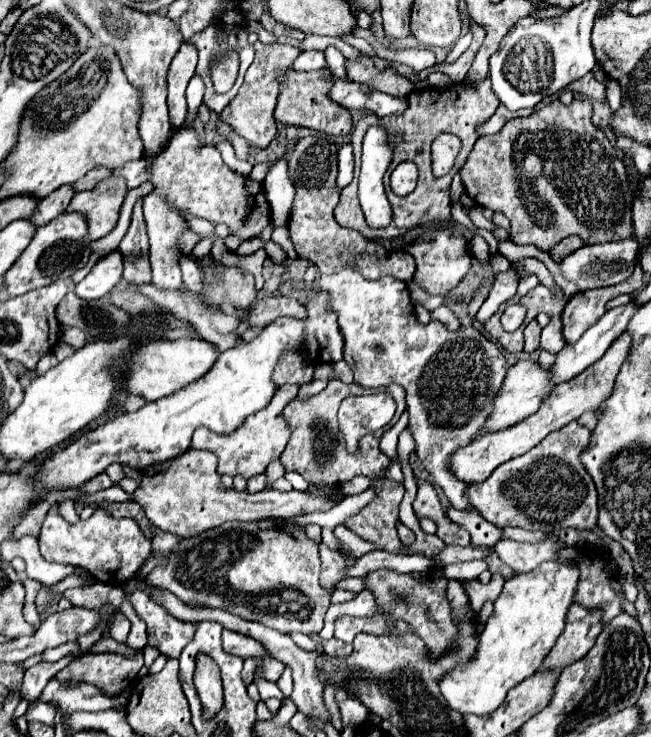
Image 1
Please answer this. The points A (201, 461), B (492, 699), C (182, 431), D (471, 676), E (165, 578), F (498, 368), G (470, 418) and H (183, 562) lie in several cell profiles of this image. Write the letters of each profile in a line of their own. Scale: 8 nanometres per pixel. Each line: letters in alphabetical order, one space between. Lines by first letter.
A
B D
C
E H
F G

